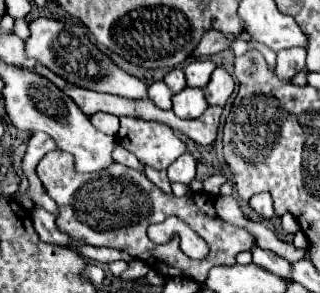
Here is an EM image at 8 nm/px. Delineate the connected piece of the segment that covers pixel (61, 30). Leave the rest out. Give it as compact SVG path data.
M35 18L29 22L29 38L25 40L25 54L27 58L37 60L39 64L47 66L57 76L65 78L67 82L91 88L95 92L107 92L107 94L119 94L125 98L145 98L147 86L143 80L125 74L121 68L117 68L103 52L99 52L85 32L81 28L75 28L75 18L63 18L63 20L51 20L51 18Z

